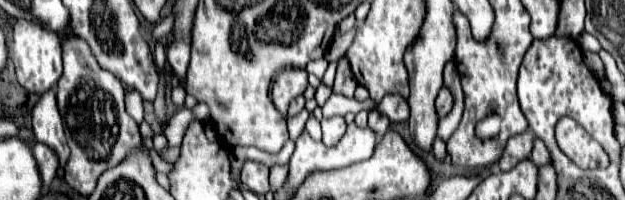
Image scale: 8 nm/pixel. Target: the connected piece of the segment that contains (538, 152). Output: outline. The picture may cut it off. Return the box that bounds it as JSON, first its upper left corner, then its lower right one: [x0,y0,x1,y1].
[530,139,550,167]

